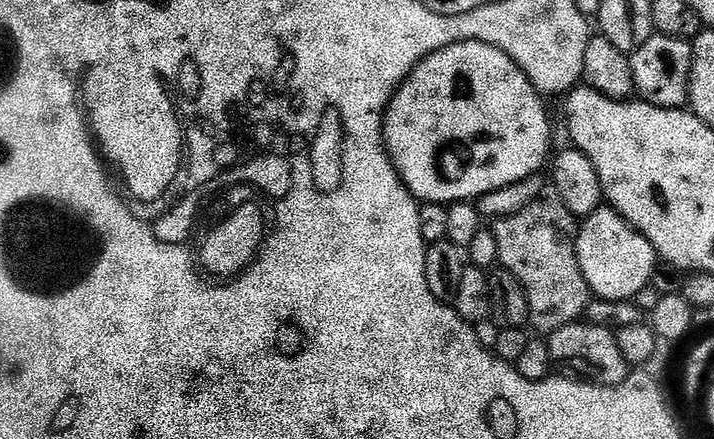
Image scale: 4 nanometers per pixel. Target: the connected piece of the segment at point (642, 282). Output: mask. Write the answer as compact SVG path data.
M601 206L594 214L583 217L576 234L576 253L578 262L582 266L582 274L588 283L589 293L601 300L635 301L636 295L644 287L648 288L653 283L653 276L658 265L654 246L611 206Z

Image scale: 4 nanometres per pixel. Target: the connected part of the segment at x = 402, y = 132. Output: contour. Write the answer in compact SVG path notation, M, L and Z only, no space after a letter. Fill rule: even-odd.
M471 40L458 42L438 50L426 57L411 74L406 77L398 91L392 95L388 104L388 111L384 113L384 142L388 155L392 157L392 164L404 182L405 188L416 197L417 201L429 200L432 204L447 206L461 202L476 202L480 196L498 190L500 187L510 186L511 183L522 182L541 171L540 167L547 165L550 160L548 147L552 144L552 128L548 125L548 112L544 109L541 93L526 78L524 71L515 64L502 50L490 46L486 42Z

